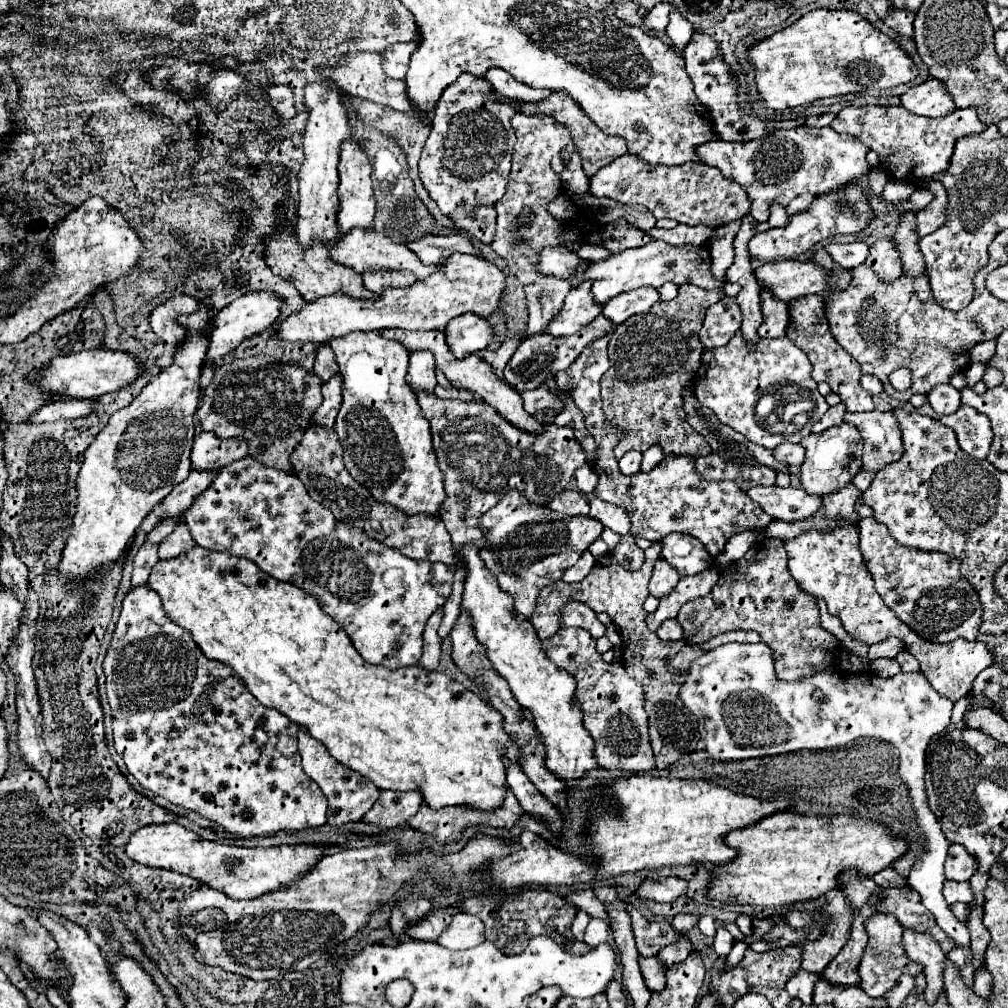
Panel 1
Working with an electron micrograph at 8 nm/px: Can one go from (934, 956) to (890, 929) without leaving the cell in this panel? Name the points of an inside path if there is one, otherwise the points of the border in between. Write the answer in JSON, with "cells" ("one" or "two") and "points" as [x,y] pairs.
{"cells":"two","points":[[903,928],[903,948],[906,950],[906,953],[908,954],[908,957],[910,959],[913,959],[916,963],[922,965],[923,972]]}

